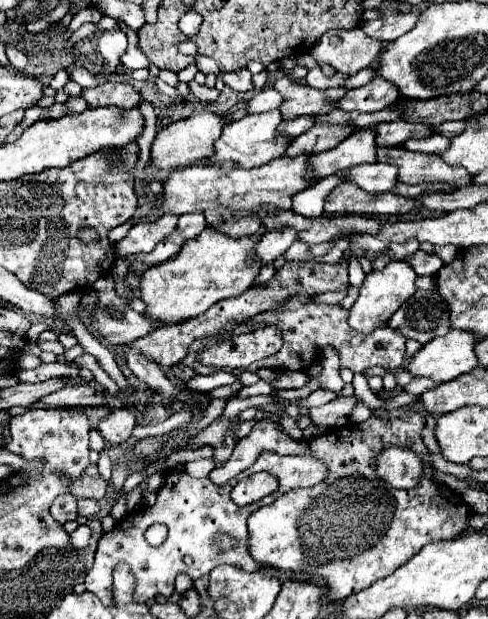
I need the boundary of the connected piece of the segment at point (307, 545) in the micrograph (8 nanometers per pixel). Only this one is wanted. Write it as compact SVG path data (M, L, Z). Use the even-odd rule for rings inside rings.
M402 413L398 419L380 419L380 417L370 417L364 423L346 423L344 427L330 427L320 435L314 435L310 439L294 441L288 437L274 421L262 419L254 425L252 433L244 439L238 439L232 457L210 471L208 477L216 485L224 485L244 469L251 467L260 455L260 451L274 451L276 449L308 449L314 457L326 463L330 469L330 477L324 479L324 483L318 483L310 489L290 489L284 493L280 499L274 501L274 505L260 507L256 513L250 515L248 519L248 531L250 531L250 555L264 567L276 567L276 569L290 569L290 571L310 571L316 577L322 577L328 587L332 599L346 599L354 595L356 591L368 589L376 579L388 577L394 573L396 567L404 565L410 557L414 557L424 545L432 541L444 541L444 539L454 539L462 535L468 529L468 519L472 517L472 507L452 489L446 489L434 479L436 469L430 463L430 451L424 455L424 479L416 489L394 489L388 483L380 481L372 469L372 461L378 455L382 447L388 445L386 439L406 439L410 441L420 441L420 449L428 449L422 441L422 429L424 429L424 417L418 413Z

